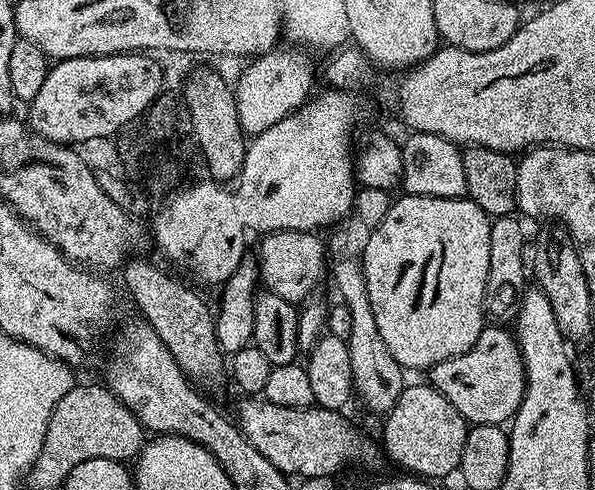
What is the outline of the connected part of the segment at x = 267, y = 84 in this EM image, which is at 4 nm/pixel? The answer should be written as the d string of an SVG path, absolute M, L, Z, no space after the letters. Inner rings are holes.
M276 46L275 50L252 58L251 63L239 75L239 84L234 84L237 117L241 121L244 135L254 137L265 133L277 121L289 117L296 109L312 98L311 86L315 75L311 72L311 63L302 59L291 47Z

